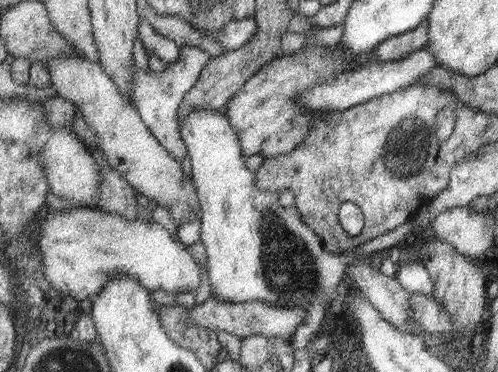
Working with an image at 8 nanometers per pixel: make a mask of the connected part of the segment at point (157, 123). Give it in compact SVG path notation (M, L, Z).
M185 46L182 50L182 58L177 63L169 65L161 72L141 69L135 67L133 70L133 103L137 106L141 118L145 124L152 129L153 135L173 154L180 162L185 159L188 149L180 133L179 108L183 104L185 94L196 87L200 73L205 69L205 65L212 58L211 52L207 52L199 47Z

